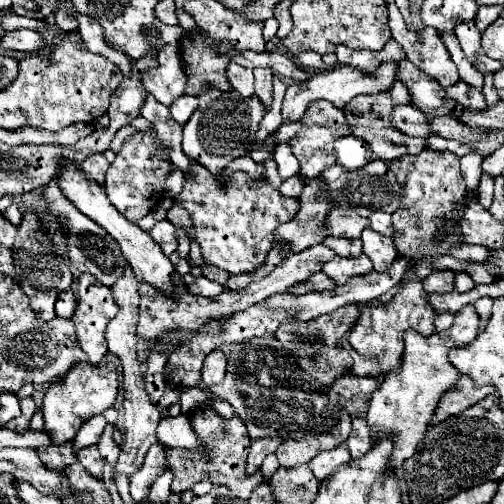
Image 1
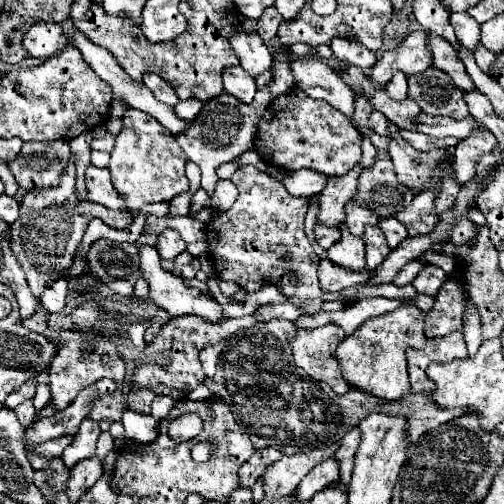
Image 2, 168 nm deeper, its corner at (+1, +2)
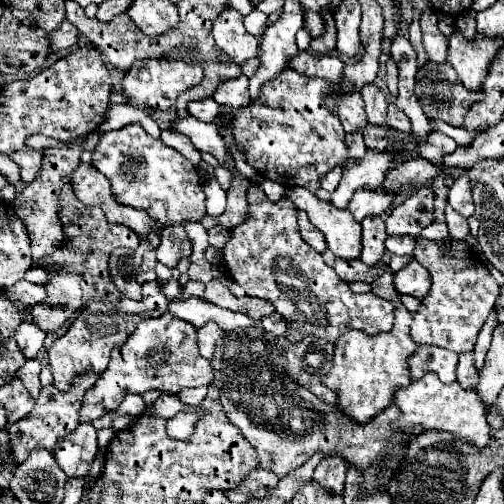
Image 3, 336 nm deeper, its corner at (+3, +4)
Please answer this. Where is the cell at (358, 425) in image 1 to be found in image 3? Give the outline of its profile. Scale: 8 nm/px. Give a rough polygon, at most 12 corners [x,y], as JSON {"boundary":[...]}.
{"boundary":[[327,458],[313,480],[327,492],[343,494],[347,466]]}

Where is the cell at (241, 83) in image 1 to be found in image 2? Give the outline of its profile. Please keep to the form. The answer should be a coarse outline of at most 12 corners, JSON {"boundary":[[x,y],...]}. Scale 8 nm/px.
{"boundary":[[239,66],[223,70],[227,94],[251,102],[255,80]]}

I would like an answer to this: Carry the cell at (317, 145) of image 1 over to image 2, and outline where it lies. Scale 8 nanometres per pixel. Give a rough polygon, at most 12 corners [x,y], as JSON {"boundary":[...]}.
{"boundary":[[295,88],[269,104],[255,150],[289,172],[361,160],[345,114]]}

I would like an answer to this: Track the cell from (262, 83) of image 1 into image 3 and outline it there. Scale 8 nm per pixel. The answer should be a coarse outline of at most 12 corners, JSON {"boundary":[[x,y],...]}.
{"boundary":[[227,6],[213,22],[217,46],[235,64],[257,56],[259,40]]}

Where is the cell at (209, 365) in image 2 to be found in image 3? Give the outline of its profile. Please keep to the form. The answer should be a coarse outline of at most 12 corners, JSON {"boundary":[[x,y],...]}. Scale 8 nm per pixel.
{"boundary":[[217,322],[197,330],[199,352],[213,358],[213,346],[223,336]]}

